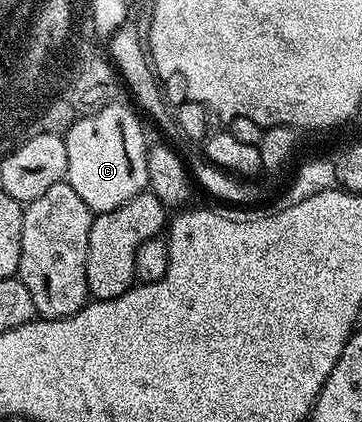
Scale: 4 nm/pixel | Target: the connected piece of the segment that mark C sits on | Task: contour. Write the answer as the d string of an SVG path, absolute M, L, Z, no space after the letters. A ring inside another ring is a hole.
M108 104L95 113L76 120L67 131L67 165L66 182L71 185L73 192L85 200L85 204L95 214L110 214L112 210L133 200L138 194L148 189L147 185L147 148L149 139L143 135L143 126L139 118L127 106Z

